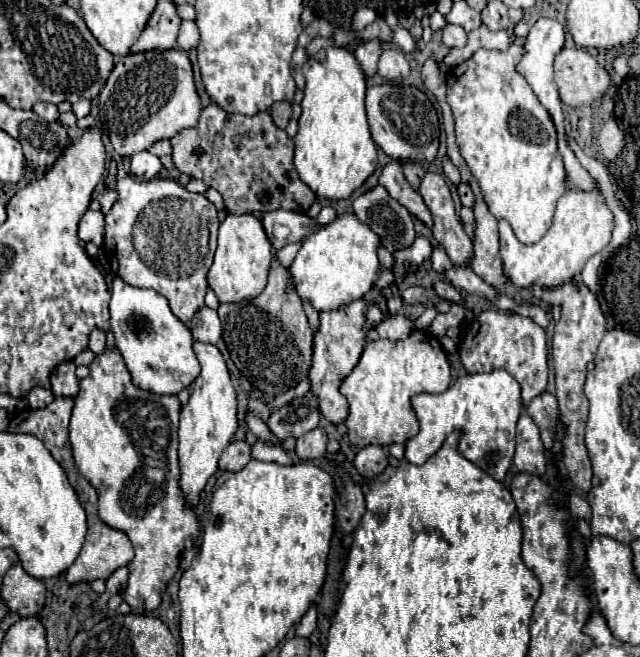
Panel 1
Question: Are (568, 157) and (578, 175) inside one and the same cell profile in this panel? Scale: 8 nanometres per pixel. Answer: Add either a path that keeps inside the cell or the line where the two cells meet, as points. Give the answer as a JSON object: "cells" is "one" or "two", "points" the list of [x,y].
{"cells":"one","points":[[572,166]]}

